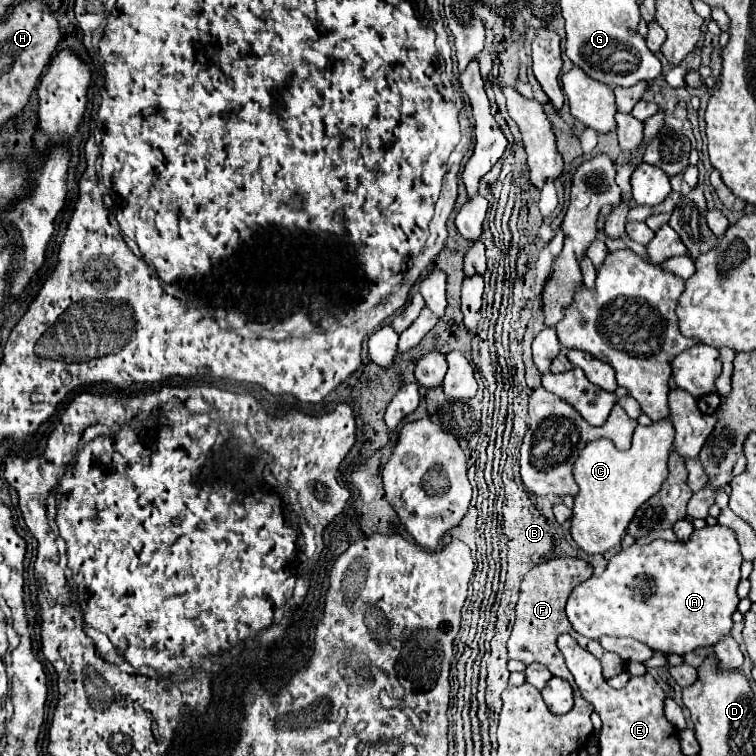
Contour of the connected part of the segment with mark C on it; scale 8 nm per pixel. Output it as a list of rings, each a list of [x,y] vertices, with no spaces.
[[[665,418],[651,426],[637,426],[629,450],[617,450],[611,440],[595,440],[583,448],[573,466],[579,494],[571,520],[571,536],[583,552],[605,554],[613,546],[619,546],[635,510],[657,494],[667,478],[667,458],[673,438],[675,428],[671,418]]]

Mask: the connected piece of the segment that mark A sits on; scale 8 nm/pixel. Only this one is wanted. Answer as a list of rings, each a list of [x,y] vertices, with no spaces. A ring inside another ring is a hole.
[[[715,524],[695,530],[687,542],[653,540],[647,546],[631,544],[615,554],[601,576],[593,576],[579,584],[567,600],[567,616],[573,628],[585,638],[601,636],[631,636],[647,644],[655,652],[687,654],[701,646],[715,646],[733,628],[733,612],[737,610],[739,596],[737,584],[741,580],[741,552],[737,536],[731,528]]]

